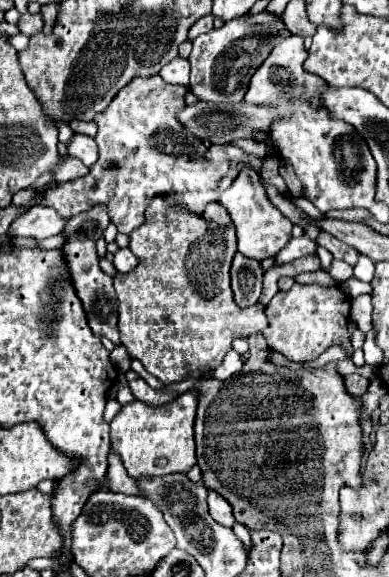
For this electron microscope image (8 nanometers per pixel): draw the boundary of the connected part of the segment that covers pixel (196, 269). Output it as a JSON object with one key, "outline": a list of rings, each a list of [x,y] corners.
{"outline":[[[156,197],[148,211],[146,211],[146,223],[140,225],[138,229],[134,229],[130,233],[130,249],[132,253],[138,257],[138,267],[132,271],[132,273],[124,273],[124,275],[118,275],[114,279],[114,287],[116,287],[116,295],[118,295],[118,301],[120,301],[120,307],[118,307],[118,329],[120,329],[120,341],[122,345],[128,349],[130,357],[136,357],[142,361],[144,369],[154,375],[158,381],[162,383],[176,383],[176,381],[182,381],[190,375],[190,371],[194,369],[216,369],[224,355],[230,351],[232,347],[232,341],[234,339],[240,339],[240,337],[250,337],[252,333],[260,333],[262,329],[266,329],[266,315],[264,315],[264,305],[258,303],[256,307],[238,307],[234,303],[234,297],[232,297],[232,289],[230,289],[230,263],[232,263],[232,257],[236,253],[236,231],[234,231],[234,225],[230,227],[220,227],[218,223],[214,221],[206,221],[202,219],[200,215],[196,213],[188,213],[186,209],[178,209],[174,205],[166,205],[160,197]]]}

